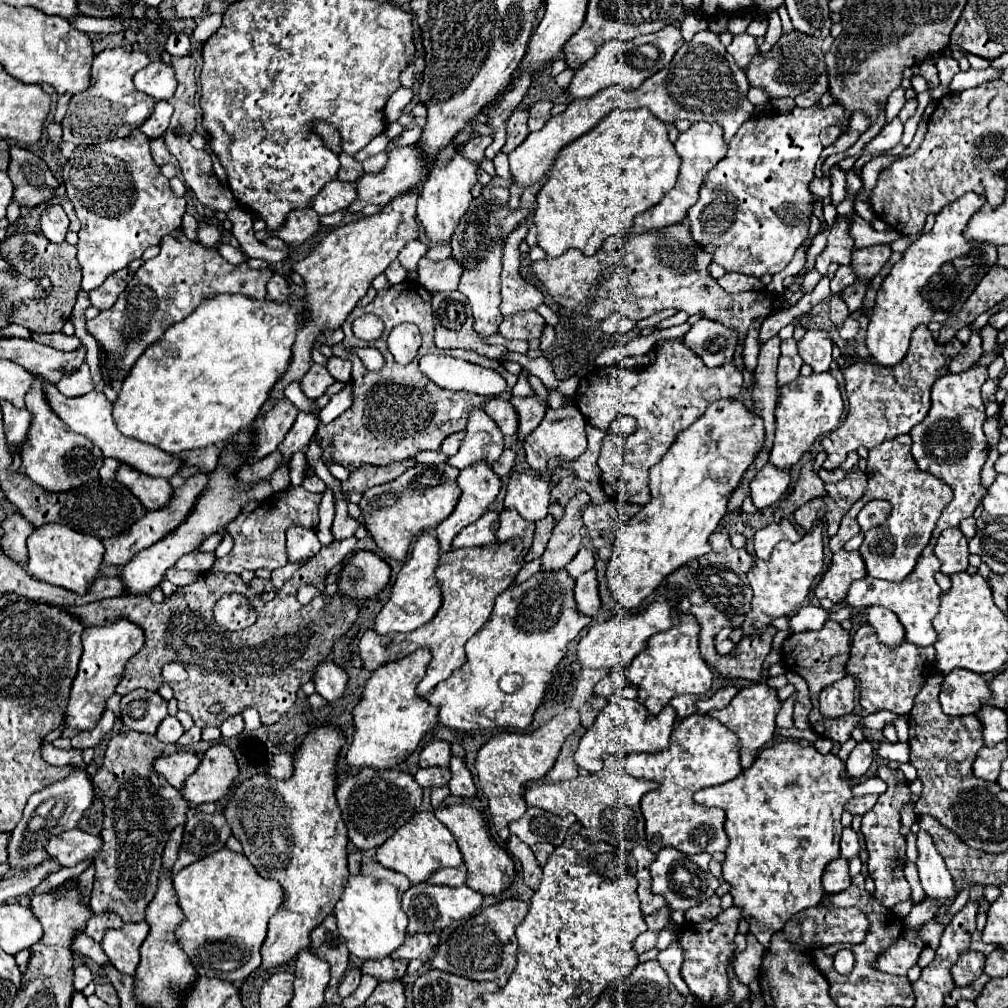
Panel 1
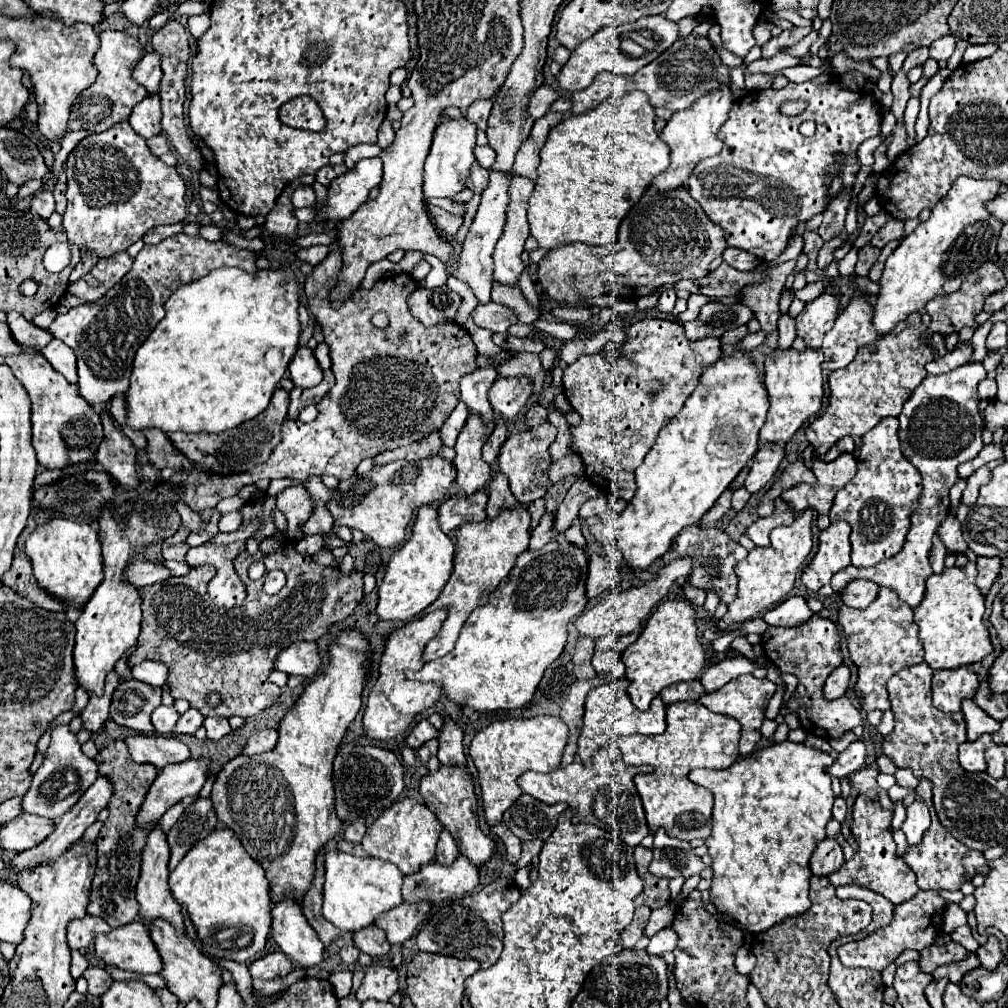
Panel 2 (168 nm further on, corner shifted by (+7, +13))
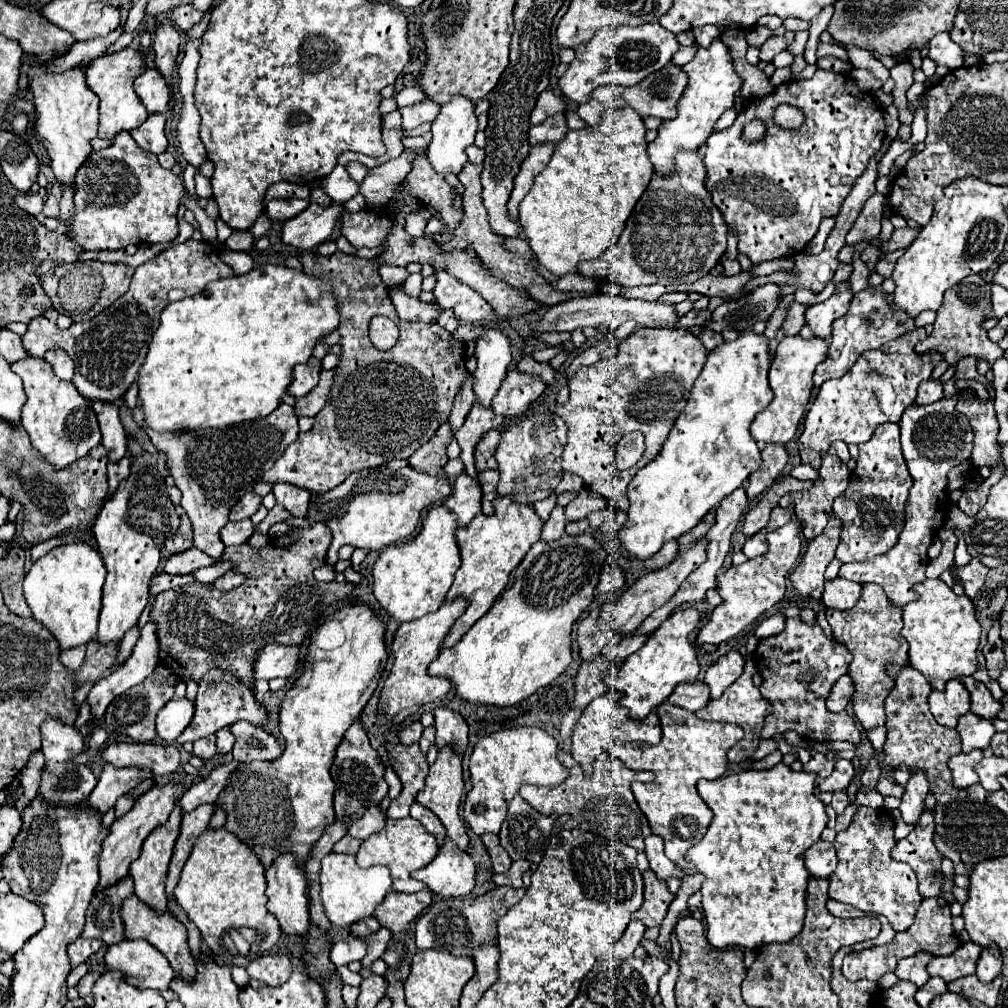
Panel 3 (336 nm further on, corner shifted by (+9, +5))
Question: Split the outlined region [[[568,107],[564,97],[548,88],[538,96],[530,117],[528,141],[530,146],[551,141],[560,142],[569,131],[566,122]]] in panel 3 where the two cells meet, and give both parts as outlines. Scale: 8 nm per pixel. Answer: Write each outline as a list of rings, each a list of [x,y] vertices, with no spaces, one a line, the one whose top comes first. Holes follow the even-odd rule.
[[[546,88],[538,96],[536,106],[534,106],[534,110],[531,113],[530,124],[531,126],[540,125],[546,118],[556,113],[564,112],[564,110],[568,110],[564,97]]]
[[[564,110],[564,112],[546,118],[540,125],[530,126],[530,130],[528,130],[530,146],[540,145],[547,141],[560,142],[566,136],[566,132],[569,131],[566,113],[567,110]]]

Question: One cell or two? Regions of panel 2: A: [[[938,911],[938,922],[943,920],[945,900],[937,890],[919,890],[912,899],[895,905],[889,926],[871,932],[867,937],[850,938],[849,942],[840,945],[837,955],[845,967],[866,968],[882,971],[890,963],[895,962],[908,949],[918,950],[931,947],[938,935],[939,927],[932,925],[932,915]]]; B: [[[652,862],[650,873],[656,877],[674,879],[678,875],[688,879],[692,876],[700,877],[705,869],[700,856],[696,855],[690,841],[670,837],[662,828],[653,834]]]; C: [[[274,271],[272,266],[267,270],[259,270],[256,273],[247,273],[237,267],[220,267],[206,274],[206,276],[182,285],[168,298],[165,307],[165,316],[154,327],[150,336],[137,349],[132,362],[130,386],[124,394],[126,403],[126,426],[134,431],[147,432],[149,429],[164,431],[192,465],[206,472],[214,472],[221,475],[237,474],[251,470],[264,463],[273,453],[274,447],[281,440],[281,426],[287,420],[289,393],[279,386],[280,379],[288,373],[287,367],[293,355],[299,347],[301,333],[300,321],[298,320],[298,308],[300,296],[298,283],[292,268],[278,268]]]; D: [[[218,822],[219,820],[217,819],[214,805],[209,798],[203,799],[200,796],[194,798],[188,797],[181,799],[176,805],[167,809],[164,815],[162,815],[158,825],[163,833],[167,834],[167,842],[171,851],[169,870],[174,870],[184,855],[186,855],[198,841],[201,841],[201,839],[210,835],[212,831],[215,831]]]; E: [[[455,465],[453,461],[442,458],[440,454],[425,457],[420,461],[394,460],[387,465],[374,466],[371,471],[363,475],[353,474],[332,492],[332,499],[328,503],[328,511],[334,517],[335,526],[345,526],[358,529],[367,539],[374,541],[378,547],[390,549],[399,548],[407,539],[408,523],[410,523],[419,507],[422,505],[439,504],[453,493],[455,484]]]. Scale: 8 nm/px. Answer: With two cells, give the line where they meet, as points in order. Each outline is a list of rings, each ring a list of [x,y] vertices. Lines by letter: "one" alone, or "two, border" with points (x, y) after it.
A: one
B: one
C: two, border (278, 385), (267, 407), (238, 426), (220, 432), (174, 431), (167, 434)
D: two, border (197, 798), (179, 815), (167, 833)
E: one

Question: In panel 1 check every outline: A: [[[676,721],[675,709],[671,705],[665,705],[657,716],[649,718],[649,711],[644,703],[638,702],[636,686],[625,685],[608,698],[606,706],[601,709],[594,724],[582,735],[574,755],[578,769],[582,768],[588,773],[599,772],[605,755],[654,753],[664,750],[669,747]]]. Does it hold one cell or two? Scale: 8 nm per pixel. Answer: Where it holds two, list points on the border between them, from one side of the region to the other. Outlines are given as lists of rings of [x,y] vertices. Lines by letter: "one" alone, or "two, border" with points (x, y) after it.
A: one

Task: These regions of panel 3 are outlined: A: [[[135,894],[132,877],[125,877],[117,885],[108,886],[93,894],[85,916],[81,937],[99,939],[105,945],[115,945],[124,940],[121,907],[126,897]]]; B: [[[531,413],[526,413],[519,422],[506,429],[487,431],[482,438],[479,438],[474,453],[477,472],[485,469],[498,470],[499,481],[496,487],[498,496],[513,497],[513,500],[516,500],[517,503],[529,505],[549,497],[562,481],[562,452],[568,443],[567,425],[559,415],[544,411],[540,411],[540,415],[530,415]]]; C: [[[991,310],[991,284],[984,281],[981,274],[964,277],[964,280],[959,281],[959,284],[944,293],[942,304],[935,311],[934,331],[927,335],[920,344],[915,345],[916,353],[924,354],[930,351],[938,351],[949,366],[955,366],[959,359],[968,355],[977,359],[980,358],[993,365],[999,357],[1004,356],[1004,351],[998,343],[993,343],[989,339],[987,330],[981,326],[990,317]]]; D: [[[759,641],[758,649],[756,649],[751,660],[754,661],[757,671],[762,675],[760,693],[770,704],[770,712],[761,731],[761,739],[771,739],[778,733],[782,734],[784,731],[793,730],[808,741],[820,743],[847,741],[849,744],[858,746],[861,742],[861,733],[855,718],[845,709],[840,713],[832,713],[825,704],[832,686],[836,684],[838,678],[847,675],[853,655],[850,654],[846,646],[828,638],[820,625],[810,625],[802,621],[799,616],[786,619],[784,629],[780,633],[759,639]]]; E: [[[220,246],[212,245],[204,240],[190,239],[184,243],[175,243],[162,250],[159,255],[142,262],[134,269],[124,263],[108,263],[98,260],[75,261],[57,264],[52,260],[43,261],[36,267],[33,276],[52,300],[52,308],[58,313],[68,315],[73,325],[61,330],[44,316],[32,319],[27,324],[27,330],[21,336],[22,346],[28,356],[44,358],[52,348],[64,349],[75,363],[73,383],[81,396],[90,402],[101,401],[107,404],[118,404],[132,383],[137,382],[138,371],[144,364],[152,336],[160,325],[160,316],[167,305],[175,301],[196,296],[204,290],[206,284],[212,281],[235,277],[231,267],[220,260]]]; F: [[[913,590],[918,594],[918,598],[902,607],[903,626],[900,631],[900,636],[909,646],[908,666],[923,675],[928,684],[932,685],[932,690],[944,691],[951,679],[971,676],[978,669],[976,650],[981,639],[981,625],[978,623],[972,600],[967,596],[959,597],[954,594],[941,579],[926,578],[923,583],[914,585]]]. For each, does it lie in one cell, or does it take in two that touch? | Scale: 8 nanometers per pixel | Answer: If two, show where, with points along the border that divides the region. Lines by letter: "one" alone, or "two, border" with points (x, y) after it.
A: one
B: two, border (500, 430), (499, 440), (494, 453), (497, 469)
C: one
D: one
E: two, border (133, 269), (129, 286), (123, 294), (92, 318), (74, 322)
F: one

